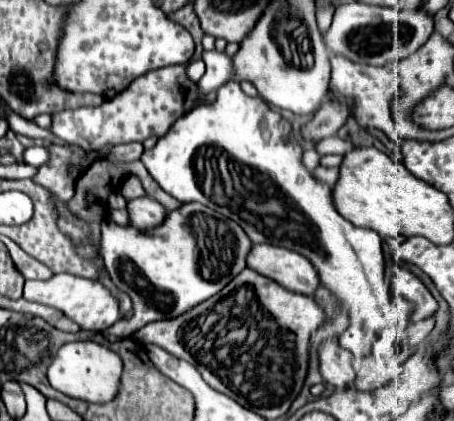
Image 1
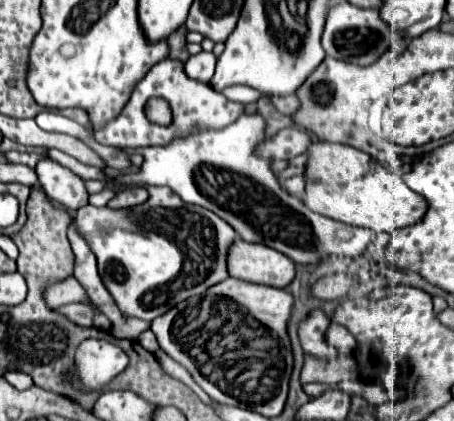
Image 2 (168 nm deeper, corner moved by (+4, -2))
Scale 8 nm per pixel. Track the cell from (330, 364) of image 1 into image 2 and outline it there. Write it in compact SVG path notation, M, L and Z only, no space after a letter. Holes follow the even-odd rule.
M317 310L317 312L313 312L313 316L309 316L299 326L299 340L301 340L303 350L317 360L333 360L339 356L339 350L329 346L329 342L325 338L329 324L331 324L331 320L321 310Z

